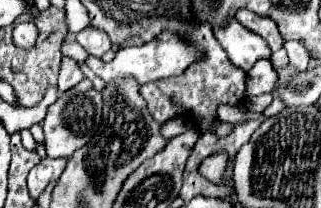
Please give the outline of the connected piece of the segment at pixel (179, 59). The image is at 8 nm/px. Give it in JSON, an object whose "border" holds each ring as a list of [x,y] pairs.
{"border":[[[163,30],[159,36],[155,36],[151,42],[145,42],[143,46],[117,50],[115,60],[111,60],[111,62],[103,62],[101,58],[89,56],[85,60],[85,64],[105,82],[111,82],[113,78],[135,76],[139,80],[139,84],[145,84],[145,82],[151,82],[151,80],[161,80],[161,78],[183,74],[183,70],[187,70],[191,64],[195,64],[195,62],[199,62],[203,58],[205,58],[203,52],[189,46],[189,42],[185,42],[183,36],[179,36],[175,32],[169,32],[169,30]]]}

